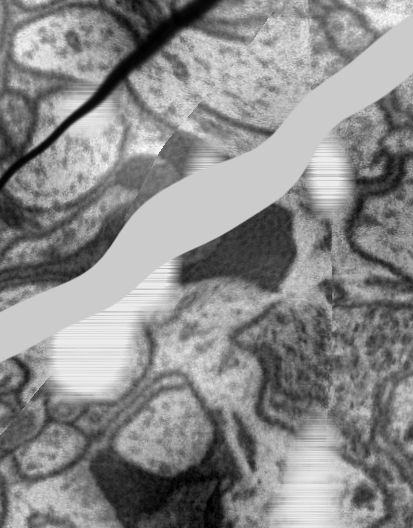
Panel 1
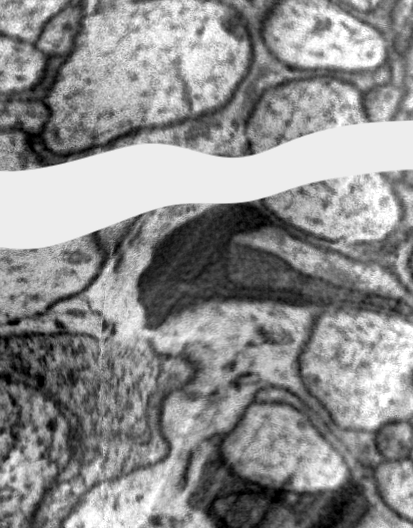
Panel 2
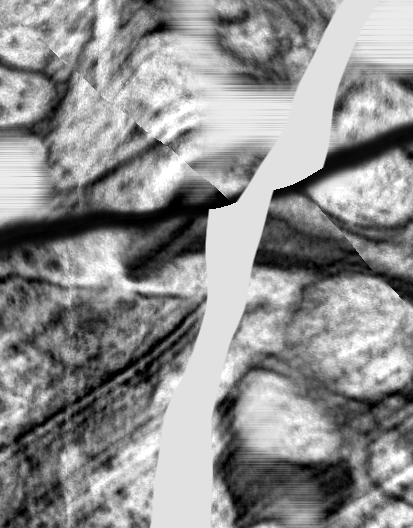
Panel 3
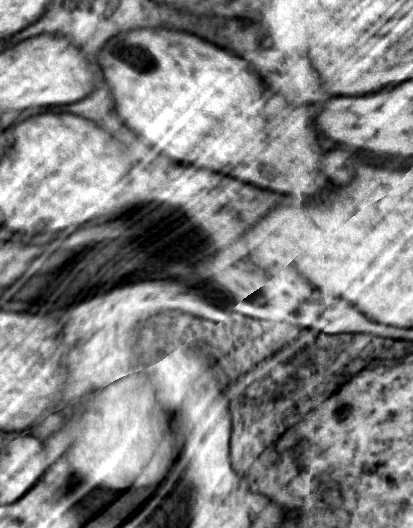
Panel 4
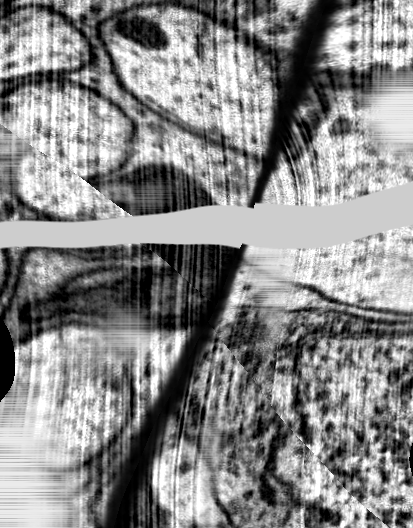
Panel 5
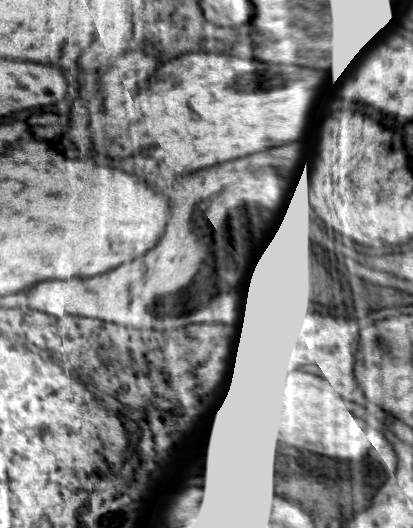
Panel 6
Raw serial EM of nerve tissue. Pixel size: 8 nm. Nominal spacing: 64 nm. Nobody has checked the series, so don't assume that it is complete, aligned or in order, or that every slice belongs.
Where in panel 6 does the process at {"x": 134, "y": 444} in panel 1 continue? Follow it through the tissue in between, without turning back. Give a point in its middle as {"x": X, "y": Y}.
{"x": 315, "y": 415}

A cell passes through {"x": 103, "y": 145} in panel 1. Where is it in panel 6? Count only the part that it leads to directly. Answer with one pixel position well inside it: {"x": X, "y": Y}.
{"x": 343, "y": 174}

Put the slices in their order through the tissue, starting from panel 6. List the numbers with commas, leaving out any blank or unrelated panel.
6, 5, 4, 3, 2, 1

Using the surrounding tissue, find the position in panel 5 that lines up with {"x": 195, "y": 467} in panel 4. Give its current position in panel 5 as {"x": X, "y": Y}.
{"x": 170, "y": 494}

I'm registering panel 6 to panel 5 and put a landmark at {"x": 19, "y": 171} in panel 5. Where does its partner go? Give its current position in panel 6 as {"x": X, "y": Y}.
{"x": 409, "y": 195}

